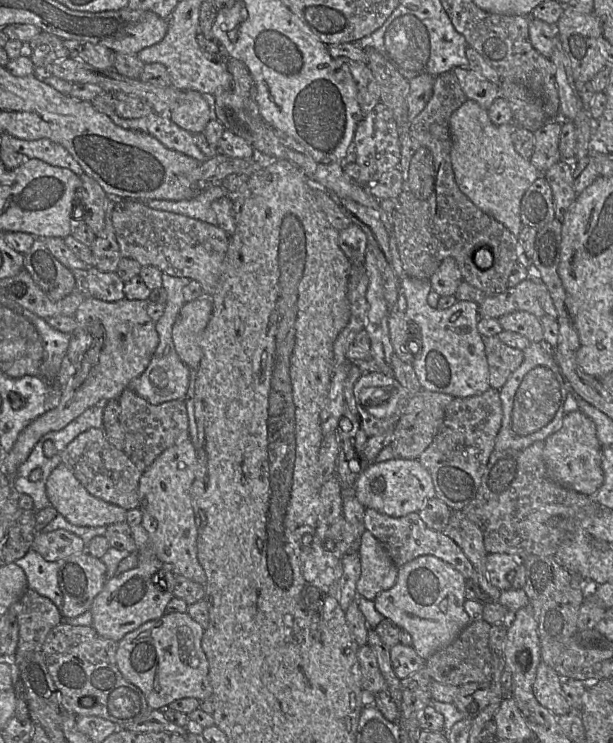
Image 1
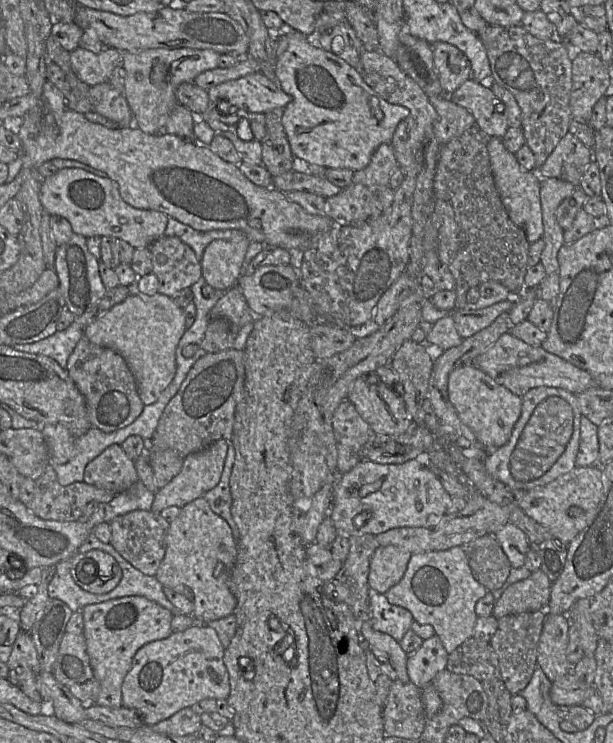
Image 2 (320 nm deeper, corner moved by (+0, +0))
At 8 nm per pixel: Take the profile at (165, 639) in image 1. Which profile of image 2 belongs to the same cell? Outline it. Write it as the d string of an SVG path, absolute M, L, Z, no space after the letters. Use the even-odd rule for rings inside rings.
M191 626L182 632L172 632L165 639L145 644L136 652L131 668L124 679L123 707L136 709L145 725L155 725L204 699L227 699L231 685L229 672L224 663L224 653L225 647L217 632L210 626Z

